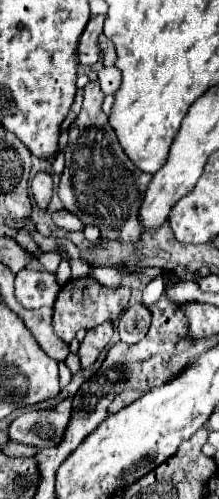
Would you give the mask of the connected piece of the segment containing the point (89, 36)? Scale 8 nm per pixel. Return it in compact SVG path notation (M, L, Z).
M93 16L81 36L79 42L79 62L81 64L95 64L101 60L101 48L99 48L99 36L103 34L103 20L105 16Z

